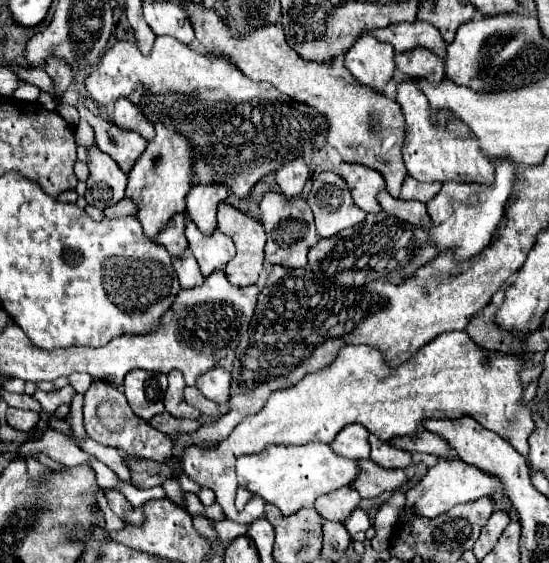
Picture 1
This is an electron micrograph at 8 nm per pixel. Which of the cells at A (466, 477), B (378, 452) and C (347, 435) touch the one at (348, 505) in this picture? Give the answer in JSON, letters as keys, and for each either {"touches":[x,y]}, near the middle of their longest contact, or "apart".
{"A":"apart","B":"apart","C":"apart"}

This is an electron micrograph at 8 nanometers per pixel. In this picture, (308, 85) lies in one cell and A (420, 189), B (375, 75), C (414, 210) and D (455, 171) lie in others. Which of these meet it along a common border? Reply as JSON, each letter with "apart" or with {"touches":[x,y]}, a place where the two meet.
{"A":{"touches":[401,186]},"B":{"touches":[367,86]},"C":{"touches":[391,194]},"D":{"touches":[403,137]}}

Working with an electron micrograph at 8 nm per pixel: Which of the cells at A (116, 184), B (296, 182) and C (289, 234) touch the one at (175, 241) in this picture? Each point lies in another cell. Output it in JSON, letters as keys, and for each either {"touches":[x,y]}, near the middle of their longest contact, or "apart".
{"A":"apart","B":"apart","C":"apart"}

